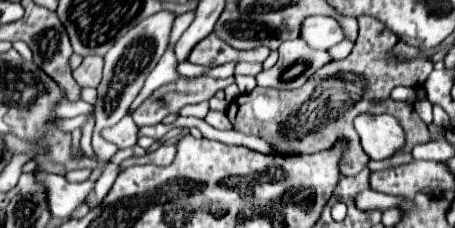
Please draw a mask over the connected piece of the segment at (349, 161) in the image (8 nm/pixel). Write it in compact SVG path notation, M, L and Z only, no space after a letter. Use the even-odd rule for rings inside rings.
M359 17L357 21L359 21L359 37L355 41L353 53L343 61L333 61L325 65L303 87L293 91L255 87L251 93L239 95L235 99L237 113L235 117L231 117L235 131L257 135L273 143L279 151L287 151L287 153L327 151L343 135L347 143L339 163L340 174L343 177L359 173L369 163L369 157L361 149L359 135L353 129L353 119L361 113L397 115L397 119L405 129L409 145L429 141L431 133L427 125L421 121L421 117L417 115L417 111L413 109L413 103L397 103L389 99L389 93L397 85L413 85L413 83L423 85L427 75L433 71L433 59L415 57L415 59L399 61L397 57L391 55L393 47L399 41L399 37L393 31L389 31L381 21L373 17ZM373 99L385 101L385 103L373 105L371 103Z

